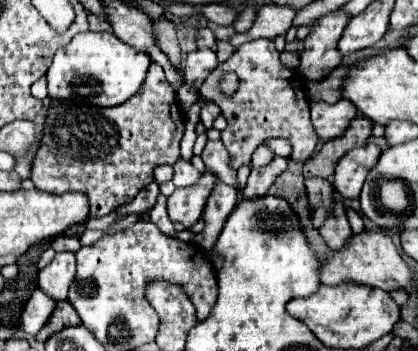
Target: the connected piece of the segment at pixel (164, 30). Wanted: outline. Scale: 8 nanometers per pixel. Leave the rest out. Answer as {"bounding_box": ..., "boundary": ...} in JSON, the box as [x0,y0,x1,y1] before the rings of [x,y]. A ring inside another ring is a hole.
{"bounding_box":[153,18,181,72],"boundary":[[[155,18],[153,20],[153,38],[157,42],[157,46],[161,48],[161,52],[169,58],[171,66],[179,72],[179,64],[181,64],[181,48],[177,42],[177,32],[175,32],[175,24],[167,18]]]}

